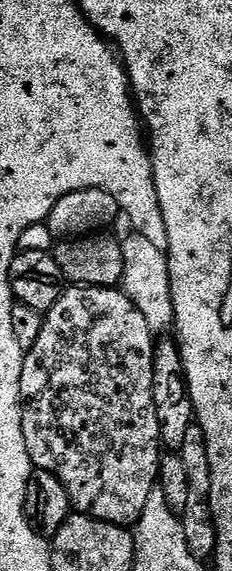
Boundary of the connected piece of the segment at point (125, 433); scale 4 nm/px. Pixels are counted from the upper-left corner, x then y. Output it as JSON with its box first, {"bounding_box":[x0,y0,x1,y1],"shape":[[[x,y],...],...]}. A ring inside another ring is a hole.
{"bounding_box":[21,286,161,526],"shape":[[[71,286],[63,293],[63,297],[47,311],[43,317],[41,335],[33,346],[26,349],[21,370],[21,394],[23,395],[23,433],[25,446],[31,455],[31,463],[40,472],[52,472],[65,486],[71,499],[71,507],[76,513],[91,516],[95,520],[104,520],[120,526],[134,526],[139,523],[145,510],[145,502],[149,502],[149,494],[157,487],[159,478],[159,461],[161,459],[161,441],[159,438],[159,419],[153,402],[153,362],[155,361],[156,337],[149,330],[149,322],[145,322],[145,314],[118,287],[89,288]]]}

